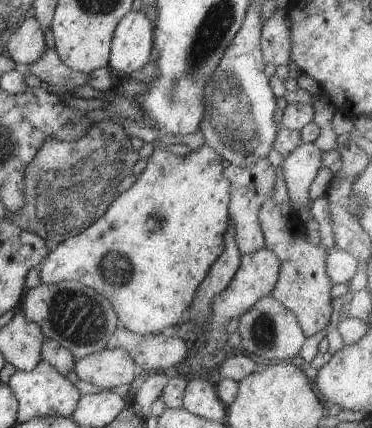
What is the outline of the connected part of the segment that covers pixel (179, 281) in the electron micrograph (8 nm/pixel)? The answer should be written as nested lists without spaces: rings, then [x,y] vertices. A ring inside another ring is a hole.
[[[205,144],[200,148],[192,149],[188,154],[175,155],[170,151],[153,147],[152,153],[147,157],[146,165],[135,177],[136,179],[129,188],[114,197],[108,208],[92,223],[88,228],[81,230],[78,234],[66,237],[52,252],[48,252],[43,259],[39,271],[39,280],[42,283],[53,285],[60,281],[78,281],[84,286],[95,290],[103,296],[115,310],[119,326],[126,327],[130,332],[137,335],[147,335],[160,333],[162,328],[179,323],[180,316],[184,309],[192,302],[194,291],[202,279],[207,275],[210,265],[218,258],[223,251],[224,231],[229,221],[227,208],[229,205],[229,182],[224,176],[221,156]]]

